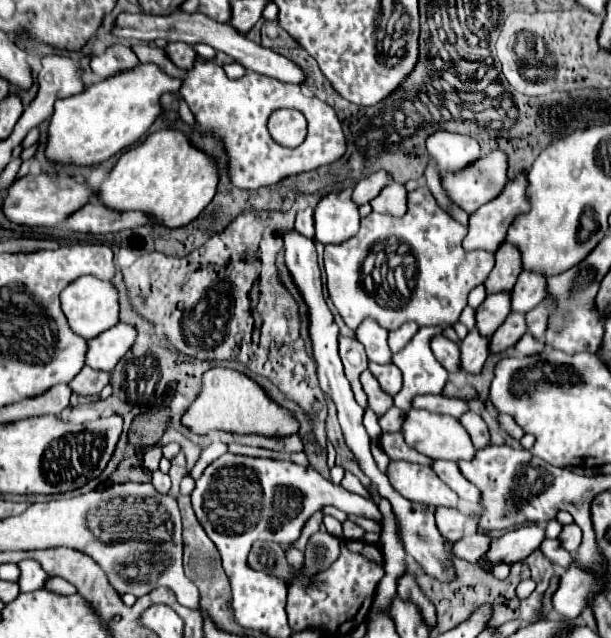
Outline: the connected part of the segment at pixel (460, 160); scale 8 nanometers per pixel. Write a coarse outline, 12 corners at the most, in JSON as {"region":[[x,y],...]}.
{"region":[[432,134],[426,150],[442,172],[480,158],[472,136]]}

